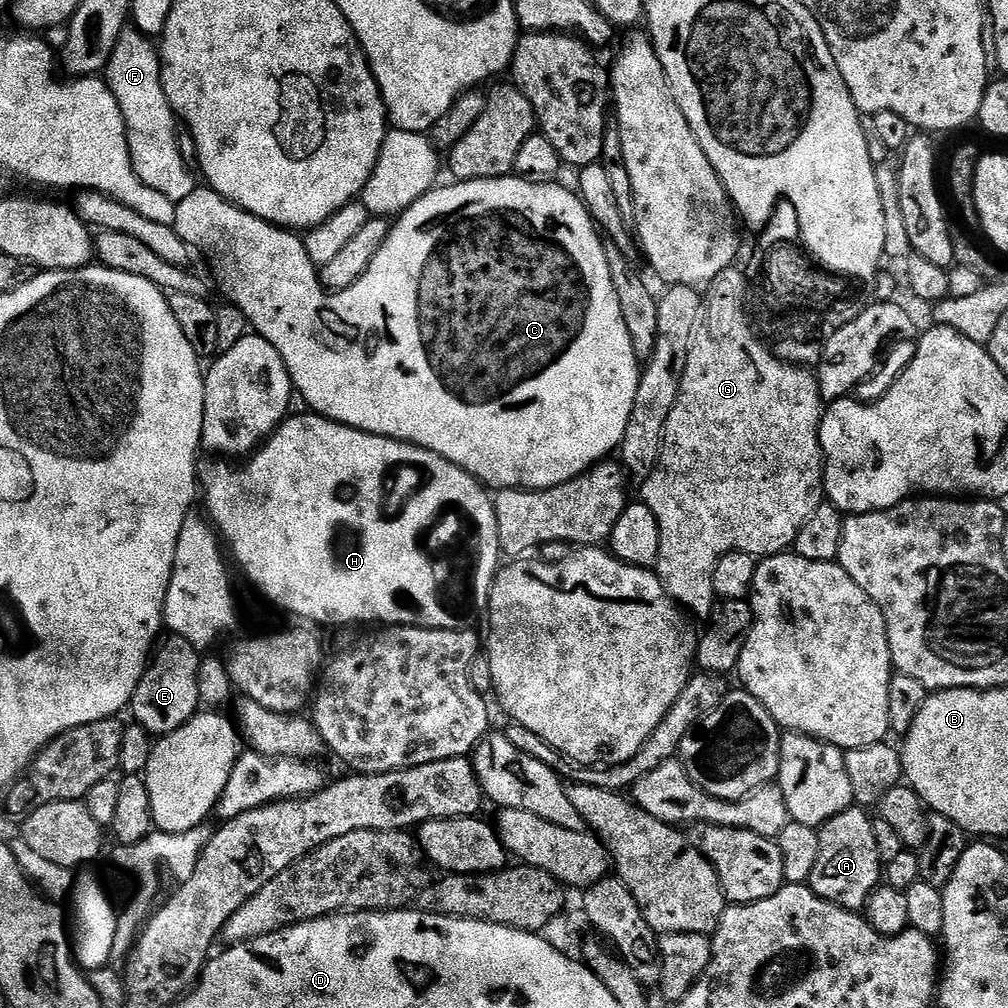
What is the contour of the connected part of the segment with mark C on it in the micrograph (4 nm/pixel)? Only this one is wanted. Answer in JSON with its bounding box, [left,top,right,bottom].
[175,175,642,490]

